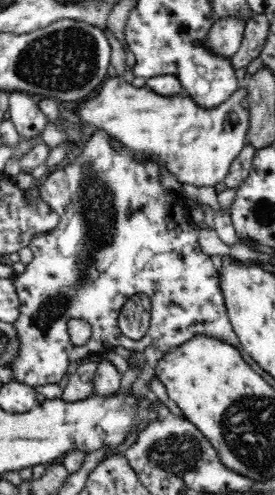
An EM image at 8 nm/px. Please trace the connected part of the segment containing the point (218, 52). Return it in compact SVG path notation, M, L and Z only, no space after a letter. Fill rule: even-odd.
M235 16L217 20L205 35L205 48L217 57L231 59L239 49L245 26L246 23Z

